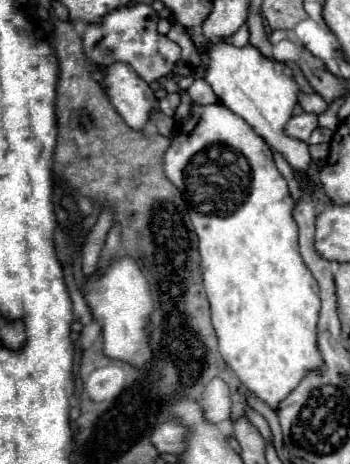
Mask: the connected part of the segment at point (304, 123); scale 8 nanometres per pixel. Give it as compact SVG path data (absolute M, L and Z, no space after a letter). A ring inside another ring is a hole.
M298 114L294 118L288 120L288 124L284 126L284 134L296 138L296 140L302 140L302 142L308 142L312 130L318 126L318 120L316 120L316 114Z

